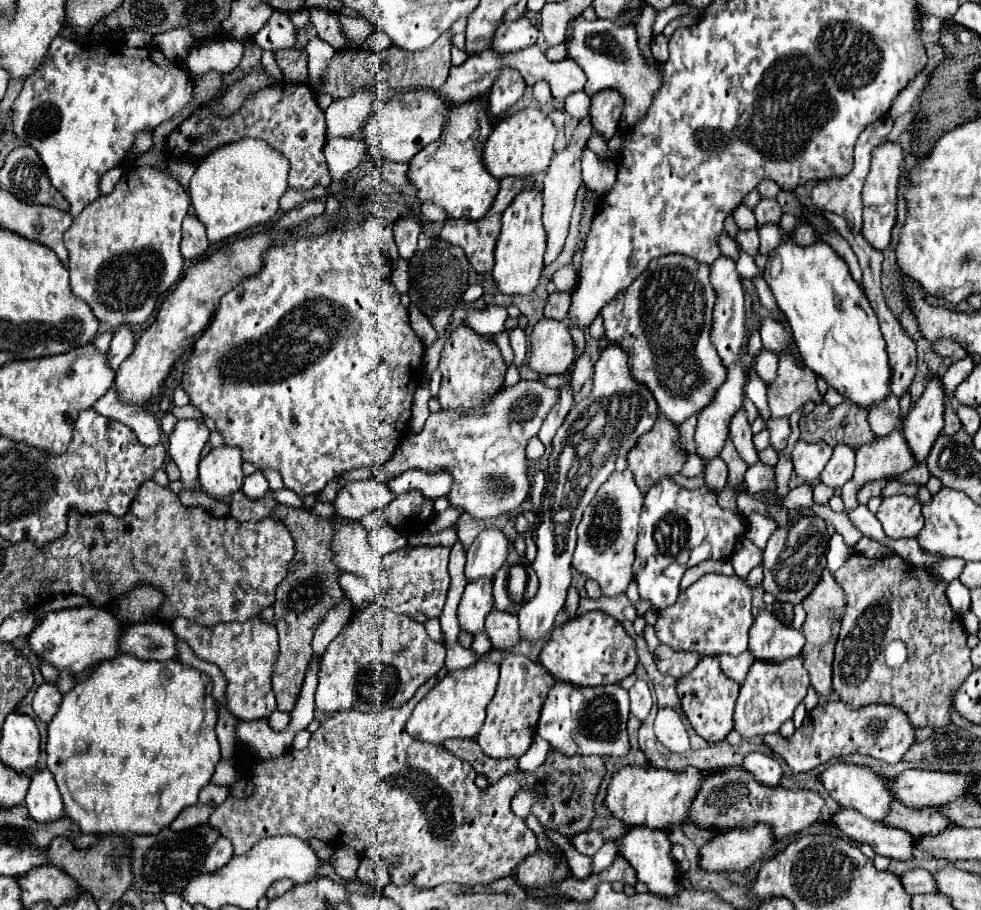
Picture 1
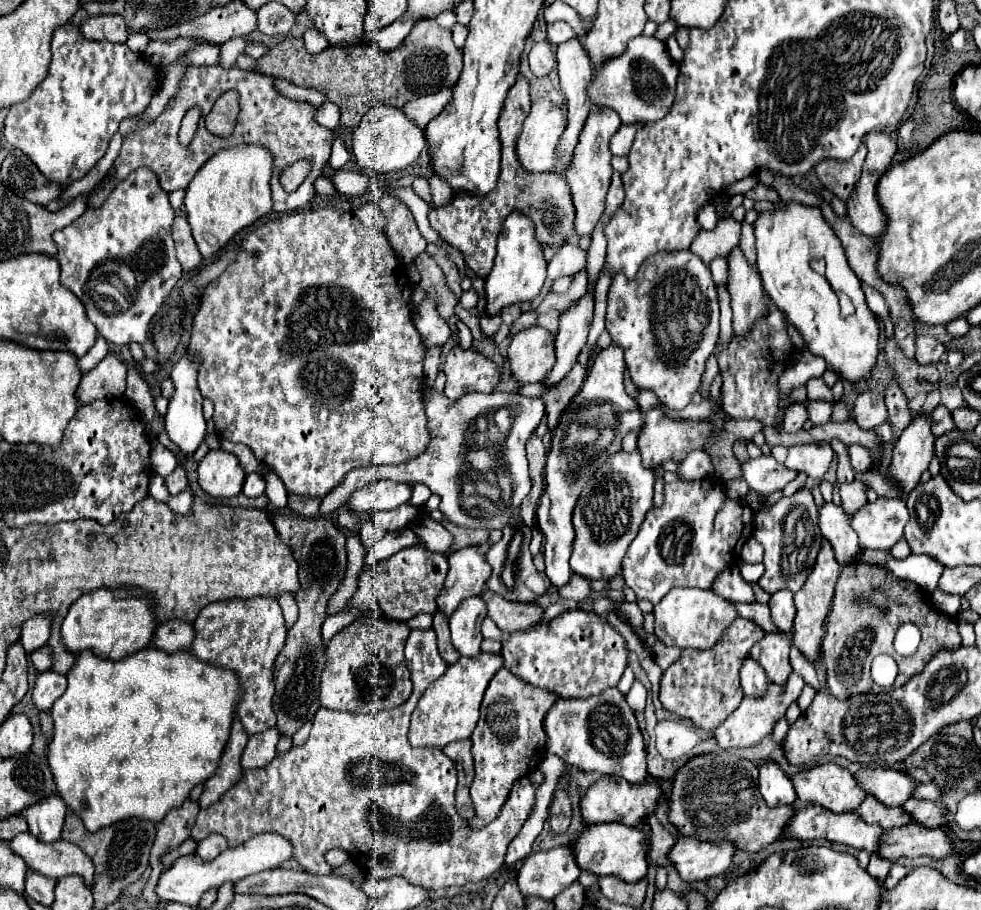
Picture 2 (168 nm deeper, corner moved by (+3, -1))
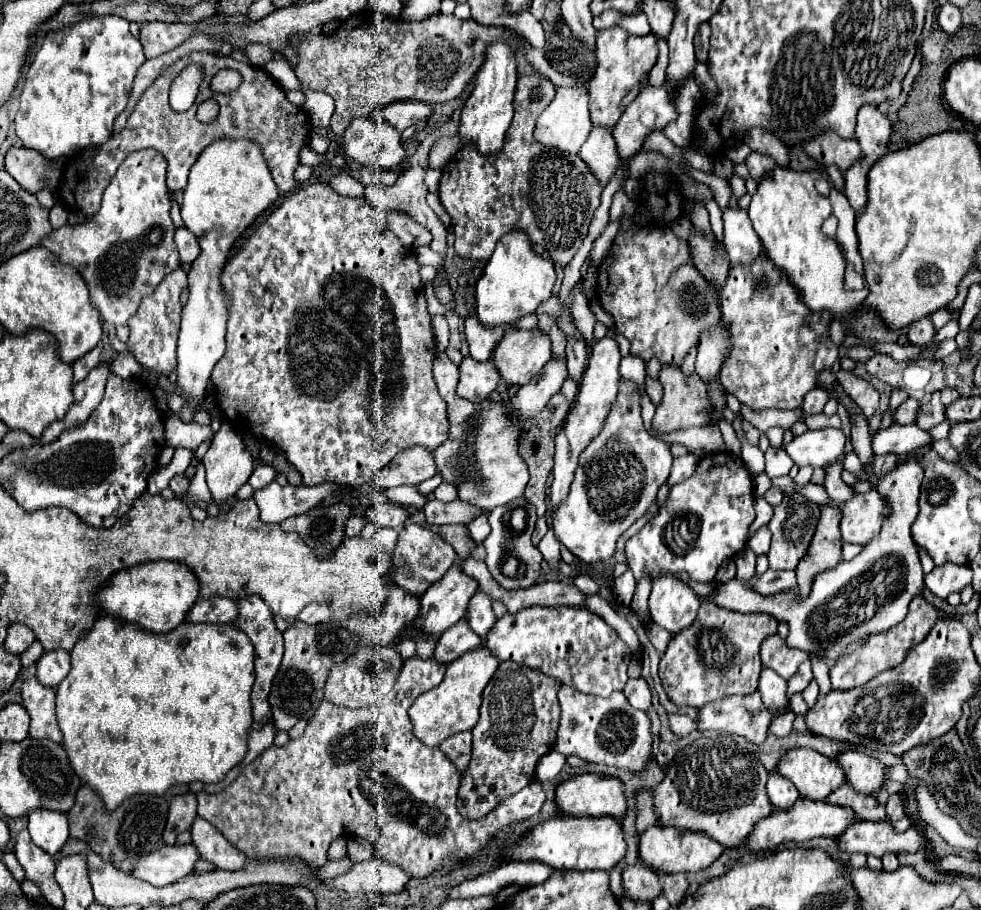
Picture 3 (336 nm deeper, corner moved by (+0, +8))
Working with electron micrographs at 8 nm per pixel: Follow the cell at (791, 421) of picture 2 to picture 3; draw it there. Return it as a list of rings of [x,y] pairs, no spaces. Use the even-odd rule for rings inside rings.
[[[815,387],[805,395],[801,409],[805,413],[823,413],[823,407],[825,407],[827,401],[829,401],[829,393],[821,387]]]

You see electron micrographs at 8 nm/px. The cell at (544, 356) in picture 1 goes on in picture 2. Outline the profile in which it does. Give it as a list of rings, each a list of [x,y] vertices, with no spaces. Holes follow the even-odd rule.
[[[540,326],[518,332],[508,346],[508,364],[520,384],[544,380],[556,364],[554,336]]]

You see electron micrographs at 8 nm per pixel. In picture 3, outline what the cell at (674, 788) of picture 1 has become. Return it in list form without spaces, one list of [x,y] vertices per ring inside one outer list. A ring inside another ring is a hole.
[[[577,775],[571,777],[555,787],[555,805],[559,813],[569,815],[569,817],[623,817],[627,803],[625,803],[625,793],[623,793],[623,783],[615,777],[605,777],[605,775]]]

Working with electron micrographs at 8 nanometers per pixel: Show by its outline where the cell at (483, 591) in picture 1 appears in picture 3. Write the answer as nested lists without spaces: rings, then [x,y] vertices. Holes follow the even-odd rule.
[[[461,619],[459,623],[455,623],[455,627],[449,627],[439,637],[433,657],[437,663],[447,667],[457,657],[461,657],[465,651],[471,651],[477,647],[481,647],[481,637],[475,635],[475,631],[471,631],[471,627],[467,627],[467,619]]]

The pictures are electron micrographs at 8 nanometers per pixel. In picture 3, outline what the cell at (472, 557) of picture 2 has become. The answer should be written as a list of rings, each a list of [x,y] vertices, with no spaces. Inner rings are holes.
[[[453,565],[451,571],[447,571],[447,575],[443,575],[443,579],[439,579],[425,591],[425,595],[421,597],[419,615],[413,619],[413,623],[409,627],[421,629],[425,637],[439,637],[445,629],[455,625],[465,615],[467,603],[469,603],[471,595],[477,591],[477,587],[479,587],[479,583],[475,583],[475,579],[467,579],[463,575],[463,571],[459,571],[459,565]]]

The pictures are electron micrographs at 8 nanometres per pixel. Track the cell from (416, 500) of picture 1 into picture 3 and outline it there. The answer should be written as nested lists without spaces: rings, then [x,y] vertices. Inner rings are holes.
[[[385,501],[385,503],[379,503],[379,505],[373,505],[373,507],[367,511],[367,519],[373,521],[375,525],[379,525],[379,527],[401,529],[407,517],[409,517],[407,509],[401,507],[399,503],[391,503],[391,501]]]

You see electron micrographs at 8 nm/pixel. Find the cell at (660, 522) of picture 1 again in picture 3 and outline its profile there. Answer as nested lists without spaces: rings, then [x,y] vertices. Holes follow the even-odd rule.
[[[731,453],[705,455],[689,479],[671,487],[669,497],[659,509],[659,513],[637,535],[633,535],[627,541],[627,565],[633,571],[635,579],[641,579],[649,573],[653,573],[655,577],[663,577],[675,575],[677,571],[687,571],[697,581],[713,581],[719,565],[743,549],[749,525],[755,519],[753,499],[753,477],[741,457],[735,457]]]

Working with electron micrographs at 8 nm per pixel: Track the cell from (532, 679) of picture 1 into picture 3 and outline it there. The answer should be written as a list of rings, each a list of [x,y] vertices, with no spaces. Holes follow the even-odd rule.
[[[501,663],[483,691],[481,717],[471,729],[471,761],[461,777],[457,809],[467,819],[487,815],[507,795],[521,791],[535,779],[537,761],[553,749],[559,727],[557,691],[561,683],[539,669],[519,663]]]

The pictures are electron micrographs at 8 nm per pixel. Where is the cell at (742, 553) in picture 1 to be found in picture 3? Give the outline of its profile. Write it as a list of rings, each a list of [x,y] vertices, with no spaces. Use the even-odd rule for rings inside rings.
[[[761,527],[749,541],[749,549],[755,553],[755,555],[765,555],[769,551],[769,545],[771,545],[771,531],[769,527]]]

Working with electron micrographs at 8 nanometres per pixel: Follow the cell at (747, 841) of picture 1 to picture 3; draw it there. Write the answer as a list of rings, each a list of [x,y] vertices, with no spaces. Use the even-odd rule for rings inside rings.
[[[649,825],[639,835],[639,859],[661,873],[691,873],[709,867],[715,859],[721,857],[725,847],[707,839],[707,835],[699,835],[695,831],[683,831],[677,827],[663,827],[663,825]]]

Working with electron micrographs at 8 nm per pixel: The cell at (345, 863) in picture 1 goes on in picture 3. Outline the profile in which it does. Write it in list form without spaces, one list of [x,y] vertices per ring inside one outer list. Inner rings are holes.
[[[335,839],[327,851],[327,859],[341,859],[345,857],[345,839]]]

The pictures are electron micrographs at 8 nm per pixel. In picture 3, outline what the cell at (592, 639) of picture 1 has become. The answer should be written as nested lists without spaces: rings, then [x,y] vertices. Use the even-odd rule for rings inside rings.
[[[531,607],[515,615],[505,613],[485,635],[483,643],[499,661],[515,661],[527,667],[541,669],[543,673],[559,679],[563,685],[577,687],[583,693],[607,697],[617,689],[623,689],[627,683],[627,665],[631,653],[619,635],[595,613],[585,607]]]

